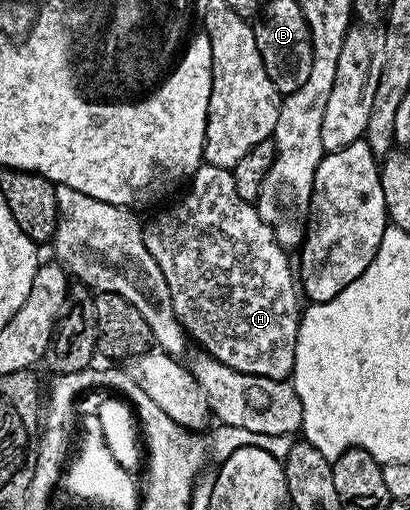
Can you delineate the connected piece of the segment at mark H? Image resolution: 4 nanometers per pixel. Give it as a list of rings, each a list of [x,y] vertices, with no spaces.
[[[202,163],[193,172],[188,189],[189,194],[178,205],[173,205],[170,209],[155,214],[149,222],[146,220],[141,231],[147,251],[151,251],[151,259],[155,259],[155,263],[159,263],[159,271],[163,271],[163,279],[167,279],[167,287],[171,291],[171,303],[175,307],[175,315],[179,319],[179,323],[185,328],[185,332],[191,338],[192,344],[194,341],[195,344],[201,345],[197,347],[217,359],[219,363],[223,363],[235,371],[243,371],[260,377],[270,377],[276,381],[286,380],[293,372],[295,343],[297,342],[297,332],[299,331],[302,315],[299,305],[297,309],[299,289],[295,284],[294,266],[293,269],[289,266],[290,254],[281,248],[281,244],[275,239],[271,227],[267,223],[263,223],[263,219],[257,214],[256,204],[251,201],[244,201],[239,195],[239,191],[235,191],[235,179],[230,170],[218,165]]]

